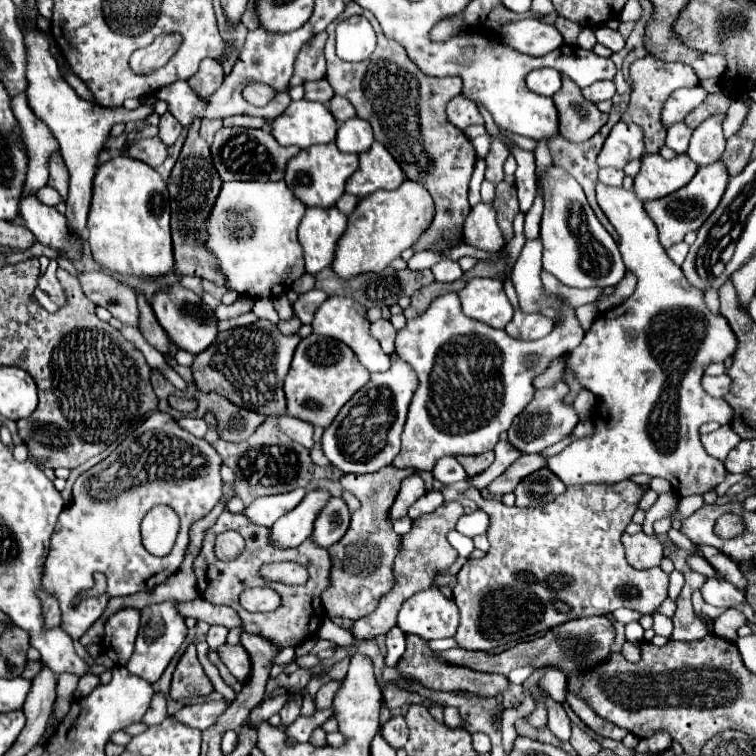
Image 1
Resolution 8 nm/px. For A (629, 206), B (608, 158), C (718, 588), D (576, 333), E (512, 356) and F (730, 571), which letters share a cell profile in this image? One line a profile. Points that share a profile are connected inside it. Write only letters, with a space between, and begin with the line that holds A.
A
B
C
D E
F

